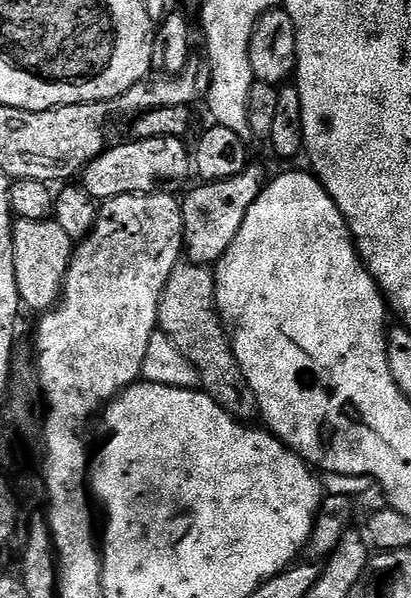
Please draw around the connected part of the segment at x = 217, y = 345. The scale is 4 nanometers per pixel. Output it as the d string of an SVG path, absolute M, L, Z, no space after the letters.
M188 260L178 262L163 290L159 316L159 329L191 360L201 377L200 389L210 394L231 417L253 420L258 417L257 397L243 376L243 368L237 362L228 329L217 309L217 280L214 271Z

